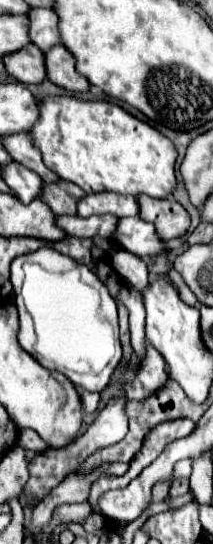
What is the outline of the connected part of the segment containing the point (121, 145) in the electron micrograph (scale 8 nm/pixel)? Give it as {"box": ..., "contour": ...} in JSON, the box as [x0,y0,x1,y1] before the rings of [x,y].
{"box":[30,96,176,198],"contour":[[[46,96],[38,104],[38,120],[30,128],[32,144],[42,152],[44,164],[62,180],[78,184],[84,192],[118,192],[118,194],[148,194],[152,198],[168,198],[176,188],[174,144],[150,124],[134,118],[118,104],[104,100],[80,100],[74,96]]]}

